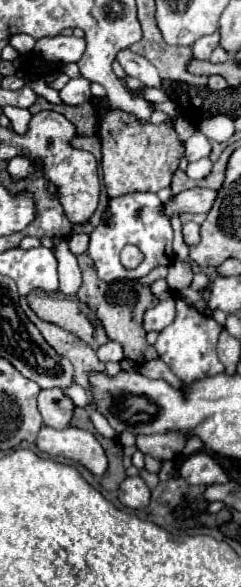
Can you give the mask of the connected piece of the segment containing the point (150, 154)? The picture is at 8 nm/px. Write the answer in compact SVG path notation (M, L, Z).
M94 97L94 107L98 109L98 137L102 143L102 177L108 197L120 197L134 191L158 193L170 187L170 179L184 157L184 141L180 141L172 125L154 125L150 121L140 121L132 113L122 113L114 109L108 97Z

